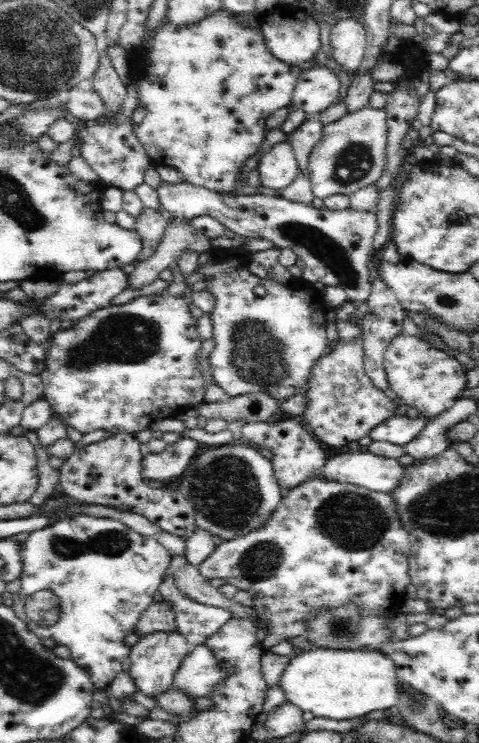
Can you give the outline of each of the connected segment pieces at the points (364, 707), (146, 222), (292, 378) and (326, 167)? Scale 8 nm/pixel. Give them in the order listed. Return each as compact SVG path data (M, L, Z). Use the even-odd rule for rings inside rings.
M311 648L307 651L300 651L292 655L292 658L286 663L283 669L280 679L278 680L277 686L284 693L286 702L296 706L298 709L304 712L311 712L314 717L317 718L330 718L331 720L351 720L352 718L358 718L362 714L368 714L369 712L376 710L387 710L392 707L396 707L399 704L399 687L396 685L397 676L394 670L394 665L385 656L382 656L379 652L374 650L338 650L338 649L324 649L324 648Z
M151 209L142 210L141 216L136 218L134 232L142 240L142 250L137 257L139 262L150 259L156 252L167 230L167 220L160 213Z
M208 250L212 258L200 268L204 281L208 283L206 291L214 297L216 304L209 313L212 324L212 342L214 350L210 352L208 364L210 376L218 388L228 398L236 398L244 394L265 392L278 405L284 404L288 398L302 392L301 388L308 385L308 378L316 362L323 358L330 347L326 334L326 305L314 284L294 278L290 284L278 280L267 280L255 276L248 268L249 260L245 254L234 254L230 250Z
M364 107L358 112L345 114L335 122L323 126L322 138L312 149L309 158L308 169L310 169L310 182L313 195L316 198L326 198L333 194L352 194L360 187L366 188L381 175L384 166L384 147L387 135L385 112L383 109Z

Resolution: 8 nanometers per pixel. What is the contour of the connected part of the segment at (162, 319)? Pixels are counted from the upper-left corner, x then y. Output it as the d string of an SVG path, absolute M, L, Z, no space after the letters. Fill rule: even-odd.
M191 287L190 290L186 294L185 299L176 299L172 296L166 295L159 295L159 294L150 294L150 296L136 296L136 298L132 298L129 302L126 302L126 304L122 304L120 306L107 306L104 308L99 308L96 310L92 310L91 313L88 313L86 316L83 316L82 318L79 318L76 321L76 325L73 327L67 328L67 329L59 329L49 336L50 339L50 347L48 350L46 350L46 362L44 362L44 370L39 373L40 379L42 379L44 390L43 395L46 397L46 400L50 403L50 406L52 407L53 412L61 419L61 421L67 425L70 426L70 428L74 428L76 432L80 432L80 434L90 434L90 432L96 432L96 430L106 430L106 432L111 432L112 434L120 434L120 432L130 432L130 433L137 433L143 430L146 430L149 428L149 426L158 420L162 420L162 418L178 418L180 414L186 413L189 409L191 409L195 404L198 404L202 402L202 398L204 396L205 390L204 390L204 383L203 383L203 375L201 374L200 370L198 370L198 362L197 362L197 355L200 352L200 343L202 342L198 338L198 333L196 331L196 320L190 315L188 312L188 306L192 304L192 291Z

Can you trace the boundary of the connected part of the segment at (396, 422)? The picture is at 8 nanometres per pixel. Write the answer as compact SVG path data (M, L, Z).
M392 415L384 422L378 423L370 432L369 437L374 442L389 442L396 446L408 444L421 430L428 420L425 416L418 418L399 417Z

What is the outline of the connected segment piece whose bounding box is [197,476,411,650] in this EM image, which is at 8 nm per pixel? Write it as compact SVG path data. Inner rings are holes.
M316 476L288 492L266 524L246 536L224 541L197 566L198 574L206 582L220 578L238 591L246 590L252 595L257 614L269 626L261 648L274 646L287 636L302 635L322 610L353 604L359 618L392 618L400 613L407 599L406 586L411 583L408 574L411 544L410 533L402 526L391 494Z

